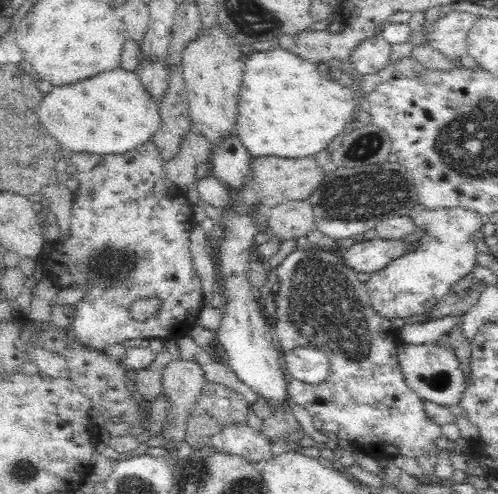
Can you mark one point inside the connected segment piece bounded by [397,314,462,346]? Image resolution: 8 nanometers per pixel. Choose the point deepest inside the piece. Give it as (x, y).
(428, 332)

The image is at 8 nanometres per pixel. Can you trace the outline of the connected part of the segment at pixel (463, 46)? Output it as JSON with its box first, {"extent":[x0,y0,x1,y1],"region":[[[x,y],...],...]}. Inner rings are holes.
{"extent":[426,10,480,59],"region":[[[454,10],[426,27],[426,43],[440,50],[448,59],[467,53],[467,36],[480,18],[474,13]]]}

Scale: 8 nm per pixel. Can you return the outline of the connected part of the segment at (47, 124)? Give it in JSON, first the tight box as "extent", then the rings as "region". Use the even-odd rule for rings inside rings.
{"extent":[38,68,161,154],"region":[[[114,68],[78,84],[54,87],[41,100],[38,123],[67,154],[124,154],[146,141],[161,128],[159,103],[154,102],[135,72]]]}

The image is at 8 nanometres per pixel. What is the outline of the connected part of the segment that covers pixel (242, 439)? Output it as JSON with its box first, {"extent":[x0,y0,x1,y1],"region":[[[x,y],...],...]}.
{"extent":[210,424,272,461],"region":[[[230,424],[213,434],[210,445],[228,454],[237,454],[250,461],[266,460],[272,452],[272,442],[260,430],[246,424]]]}

